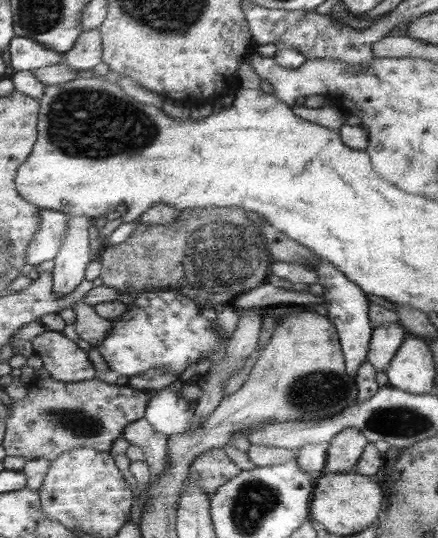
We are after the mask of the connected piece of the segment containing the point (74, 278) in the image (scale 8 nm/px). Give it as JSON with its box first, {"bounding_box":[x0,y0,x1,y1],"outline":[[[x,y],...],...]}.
{"bounding_box":[52,217,98,295],"outline":[[[71,217],[68,223],[68,233],[65,236],[63,247],[54,259],[55,265],[52,270],[54,275],[54,292],[57,295],[69,295],[73,293],[85,281],[85,269],[89,261],[98,257],[91,256],[89,247],[89,229],[93,220],[87,217]]]}

